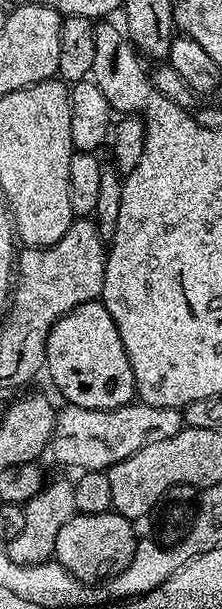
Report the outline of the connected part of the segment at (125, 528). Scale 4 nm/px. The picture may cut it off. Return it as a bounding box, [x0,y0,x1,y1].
[55,510,138,583]

